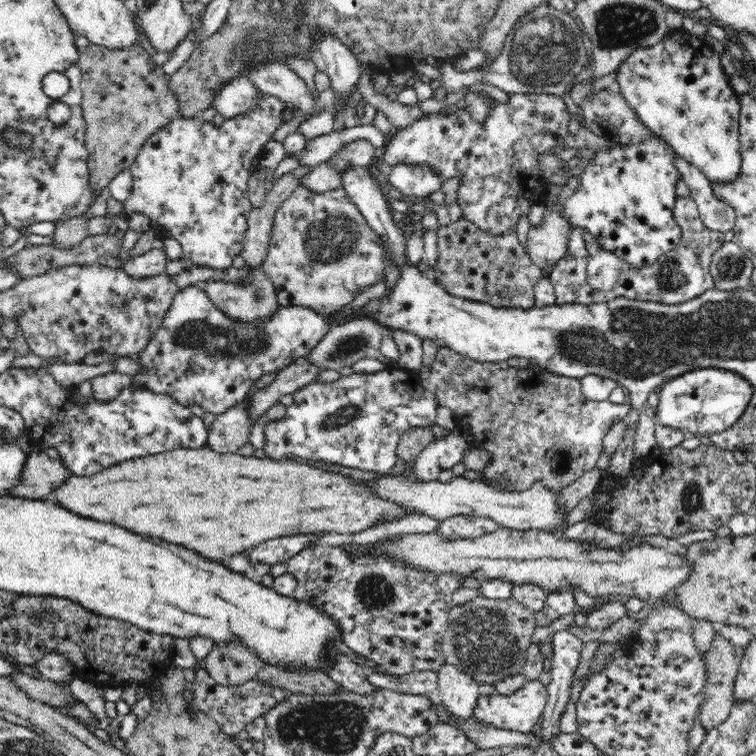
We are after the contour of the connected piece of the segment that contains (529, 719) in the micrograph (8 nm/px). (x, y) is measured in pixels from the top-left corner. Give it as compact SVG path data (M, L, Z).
M528 681L520 690L514 691L509 695L498 693L489 696L478 697L477 703L473 708L473 716L481 723L494 725L496 728L508 729L523 733L532 732L534 724L543 714L547 703L547 686L540 681Z

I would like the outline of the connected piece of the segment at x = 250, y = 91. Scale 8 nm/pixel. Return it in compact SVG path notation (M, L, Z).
M240 76L226 82L218 90L218 94L212 102L212 108L225 119L234 118L234 116L254 110L258 104L260 93L262 92L248 77Z

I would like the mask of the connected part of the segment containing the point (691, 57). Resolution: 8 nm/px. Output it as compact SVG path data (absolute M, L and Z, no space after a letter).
M670 30L656 44L637 48L619 64L615 72L616 82L625 101L652 134L662 137L676 154L700 169L712 183L727 183L740 174L738 94L732 90L729 76L722 69L716 52L704 41L684 30Z

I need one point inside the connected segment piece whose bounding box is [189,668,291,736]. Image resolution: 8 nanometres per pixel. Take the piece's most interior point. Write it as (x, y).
(232, 707)

